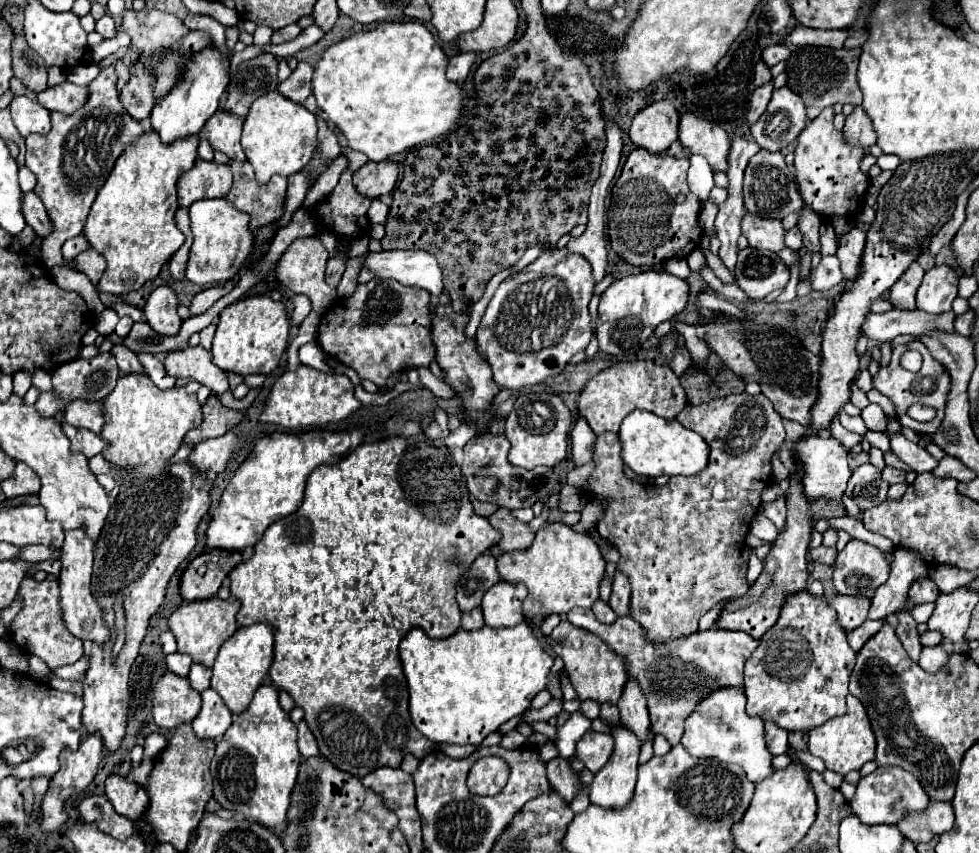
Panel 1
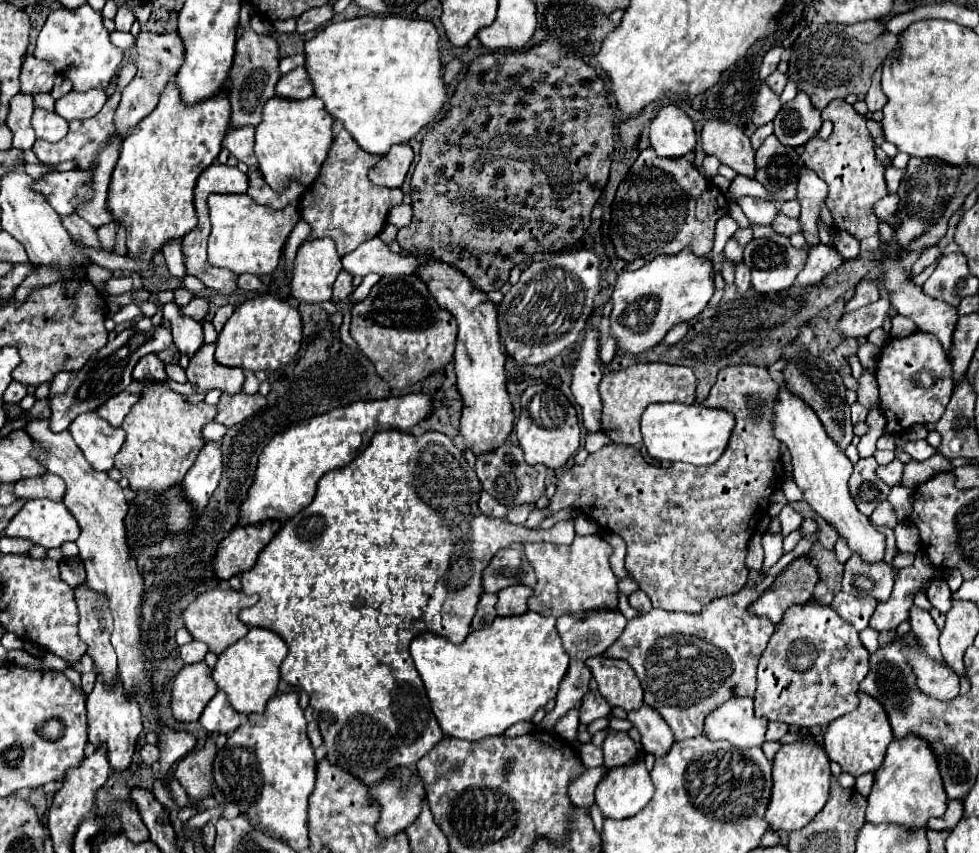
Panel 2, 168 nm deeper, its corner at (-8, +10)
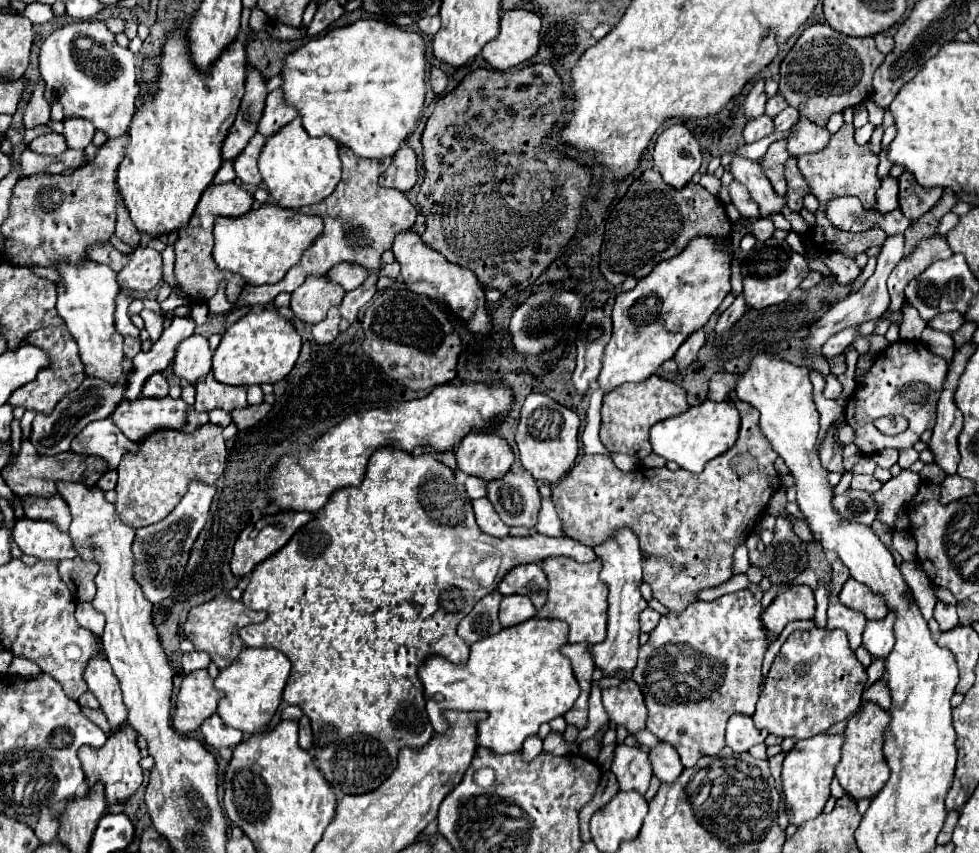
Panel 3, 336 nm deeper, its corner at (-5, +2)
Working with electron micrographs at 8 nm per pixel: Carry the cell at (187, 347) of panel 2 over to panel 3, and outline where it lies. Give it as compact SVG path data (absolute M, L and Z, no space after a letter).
M192 334L178 346L174 358L174 374L196 386L196 382L204 380L204 376L208 376L210 370L212 370L212 350L208 346L208 340L200 334Z

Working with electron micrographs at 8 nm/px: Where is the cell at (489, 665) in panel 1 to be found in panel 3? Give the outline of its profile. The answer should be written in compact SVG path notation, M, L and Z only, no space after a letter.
M530 618L518 626L502 628L498 634L478 640L470 646L470 658L466 666L452 664L440 656L432 656L420 668L420 680L424 684L426 694L426 712L430 724L436 732L446 732L448 722L444 718L446 710L486 710L488 718L478 724L478 744L494 750L496 754L520 752L522 742L528 736L538 734L538 728L552 718L564 716L576 698L580 696L580 686L574 680L574 672L570 660L560 652L564 644L568 644L568 624L562 620L542 620Z

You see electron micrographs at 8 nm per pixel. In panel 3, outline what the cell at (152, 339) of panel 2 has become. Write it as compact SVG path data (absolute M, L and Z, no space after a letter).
M124 358L124 374L116 386L106 384L104 380L84 378L82 386L76 392L72 392L64 400L60 400L60 404L54 408L52 416L36 414L36 418L32 422L32 436L30 436L30 442L34 444L34 448L44 456L52 456L52 454L60 454L60 452L70 450L70 442L72 442L72 436L76 436L76 432L80 432L86 424L90 424L94 420L108 418L114 412L116 404L122 400L126 374L130 368L132 368L132 360Z

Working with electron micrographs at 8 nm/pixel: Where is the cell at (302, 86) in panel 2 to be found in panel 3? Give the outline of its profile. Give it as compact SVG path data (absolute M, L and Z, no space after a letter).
M274 90L266 98L266 108L264 108L262 120L258 124L258 132L264 134L266 138L270 138L280 128L284 128L286 124L290 124L296 116L298 116L298 112L284 102L282 92L280 90Z

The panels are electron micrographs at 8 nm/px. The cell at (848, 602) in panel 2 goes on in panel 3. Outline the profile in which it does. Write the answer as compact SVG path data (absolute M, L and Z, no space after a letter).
M834 602L830 604L828 608L828 630L834 630L834 628L840 628L848 634L848 642L850 642L850 648L856 650L862 640L862 632L864 632L864 626L866 626L866 616L862 612L856 612L840 602Z

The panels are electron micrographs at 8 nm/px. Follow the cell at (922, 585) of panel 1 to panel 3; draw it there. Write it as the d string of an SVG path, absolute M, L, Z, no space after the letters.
M938 602L938 604L936 604L936 610L934 610L934 618L938 620L942 632L948 632L948 630L952 630L952 628L958 626L956 606L948 606L948 604L944 604L944 602Z

